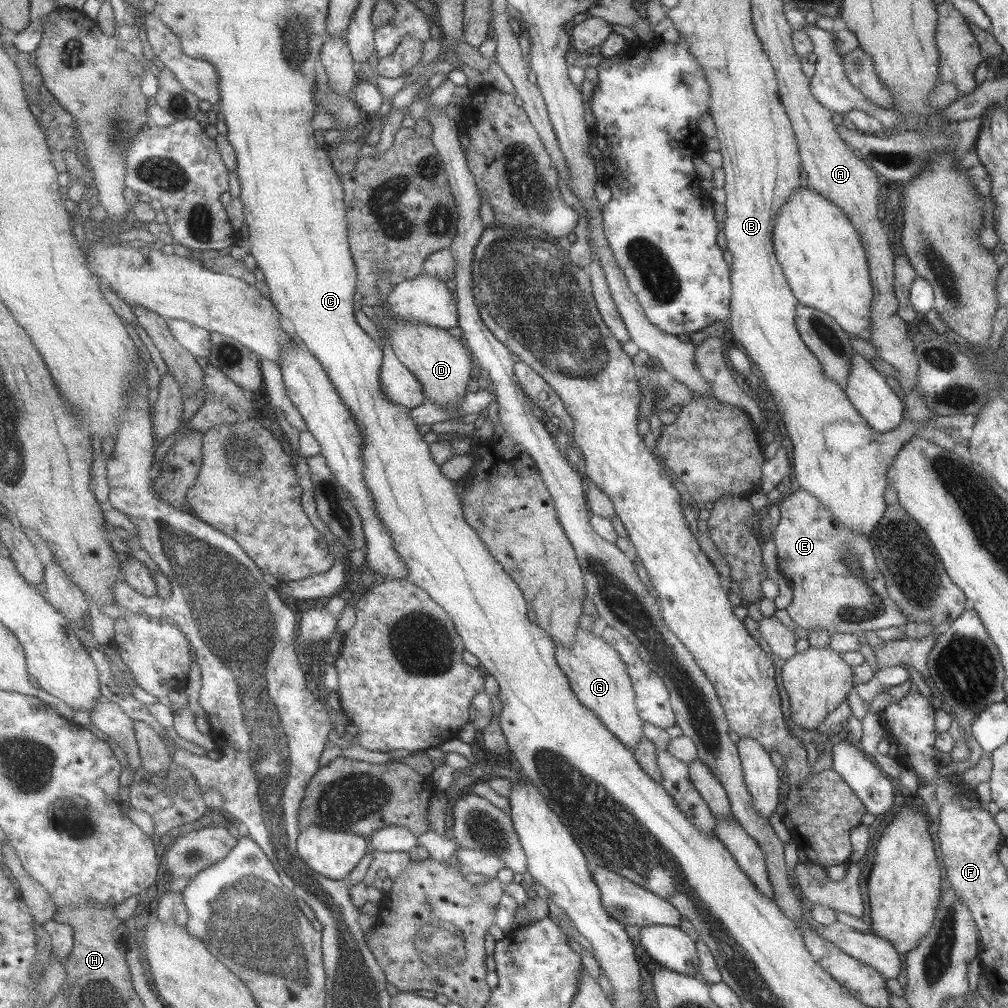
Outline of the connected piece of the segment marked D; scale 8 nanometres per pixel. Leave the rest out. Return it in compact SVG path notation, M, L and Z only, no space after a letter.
M394 318L390 321L392 347L402 363L419 379L426 398L443 408L460 408L469 394L471 372L476 363L462 335L457 331L429 324L411 324Z

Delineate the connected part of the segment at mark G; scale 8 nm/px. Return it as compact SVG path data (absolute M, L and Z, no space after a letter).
M578 630L576 643L567 648L557 643L558 663L569 677L571 686L579 697L579 703L595 713L599 721L625 748L634 752L641 741L642 719L638 715L637 700L626 664L615 649L600 636L595 637L589 630Z

